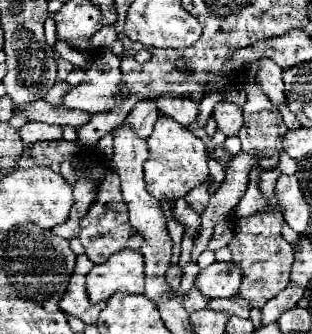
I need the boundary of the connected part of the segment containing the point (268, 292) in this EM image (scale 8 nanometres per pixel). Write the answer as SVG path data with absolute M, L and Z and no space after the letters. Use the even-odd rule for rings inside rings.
M277 166L275 170L263 172L263 178L259 182L259 188L267 200L271 202L273 212L257 213L255 216L237 220L235 230L233 230L233 238L229 242L233 262L239 264L245 274L243 286L239 288L239 296L249 302L249 308L263 308L271 298L275 298L287 286L289 274L291 274L293 250L291 250L291 244L281 236L283 214L281 214L281 207L274 193L275 178L279 178L279 176L281 176L281 168Z

